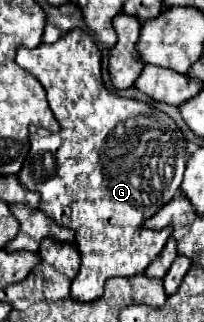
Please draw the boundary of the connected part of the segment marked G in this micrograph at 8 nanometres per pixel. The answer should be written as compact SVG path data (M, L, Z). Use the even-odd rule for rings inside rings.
M72 29L70 33L62 35L56 43L52 45L38 45L34 49L28 49L28 47L20 47L18 49L18 55L16 55L16 63L30 71L40 83L42 87L46 89L46 97L48 97L48 105L52 109L52 113L58 113L58 119L60 119L60 131L58 133L52 133L52 131L46 131L46 129L32 129L30 131L30 153L26 157L26 163L20 171L20 183L30 189L30 191L38 191L42 201L40 201L40 209L52 217L60 227L70 227L76 231L76 245L80 249L80 255L82 255L82 267L76 275L76 279L72 281L72 299L74 301L94 301L98 297L102 297L102 287L106 283L106 279L110 277L132 277L132 275L140 275L146 271L146 267L158 257L158 253L162 251L164 243L168 241L168 237L171 236L172 228L166 227L162 231L150 231L150 229L140 229L144 225L146 219L150 219L160 207L164 207L178 191L180 191L180 183L182 183L182 177L184 177L184 169L186 169L186 159L188 159L188 153L186 153L186 147L184 147L184 137L186 137L186 123L180 115L180 109L178 107L170 107L170 105L160 105L160 109L154 105L148 105L148 103L142 103L142 101L136 101L136 99L128 99L128 97L120 97L120 95L114 95L112 91L106 89L104 81L102 81L102 53L100 49L96 47L96 43L92 41L92 37L84 31L84 29ZM152 121L158 121L160 129L170 129L170 147L160 147L156 145L154 141L154 135L152 131L148 131L148 127L152 127Z

